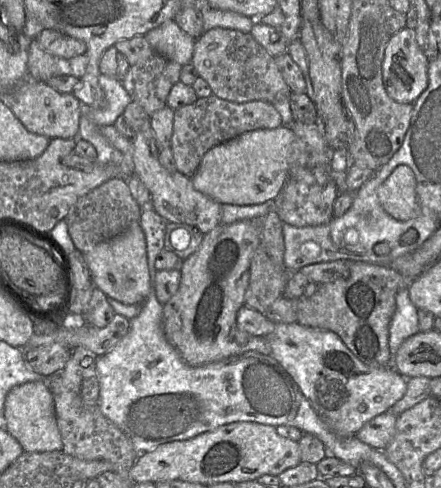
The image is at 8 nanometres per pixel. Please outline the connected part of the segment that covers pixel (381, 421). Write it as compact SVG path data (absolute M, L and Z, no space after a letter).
M388 410L367 421L357 434L363 443L384 451L395 434L397 417L392 410Z

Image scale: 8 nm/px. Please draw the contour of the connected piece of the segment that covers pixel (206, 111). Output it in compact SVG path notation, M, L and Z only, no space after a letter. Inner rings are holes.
M211 95L173 112L173 134L170 148L176 169L191 178L203 156L211 148L256 129L274 129L282 125L282 118L274 104L255 100L237 103Z

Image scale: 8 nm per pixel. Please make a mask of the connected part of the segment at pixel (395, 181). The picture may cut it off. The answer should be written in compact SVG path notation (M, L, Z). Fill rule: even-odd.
M407 165L397 166L377 191L384 210L399 221L419 215L420 205L416 194L416 179Z

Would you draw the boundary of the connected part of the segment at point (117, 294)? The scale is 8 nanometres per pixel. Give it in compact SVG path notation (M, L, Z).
M139 221L132 223L116 237L99 242L82 253L95 287L107 297L126 305L142 304L146 300L151 279L145 235Z

